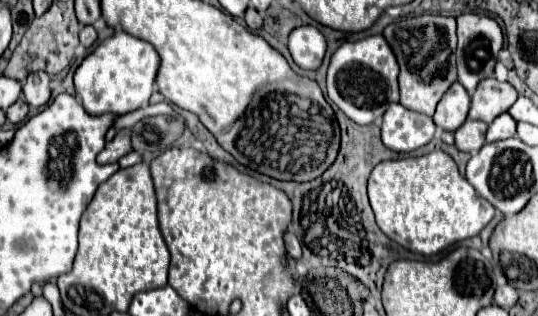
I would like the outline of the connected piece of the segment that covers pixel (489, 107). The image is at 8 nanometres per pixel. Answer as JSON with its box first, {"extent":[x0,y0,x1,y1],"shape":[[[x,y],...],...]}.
{"extent":[469,78,517,124],"shape":[[[485,78],[481,80],[481,84],[473,94],[469,118],[491,124],[499,114],[507,112],[515,100],[517,100],[517,90],[509,82]]]}

